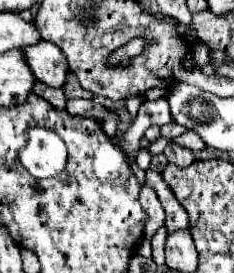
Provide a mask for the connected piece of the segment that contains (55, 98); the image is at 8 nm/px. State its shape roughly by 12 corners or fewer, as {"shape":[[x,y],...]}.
{"shape":[[36,83],[32,91],[52,107],[66,109],[62,89]]}

